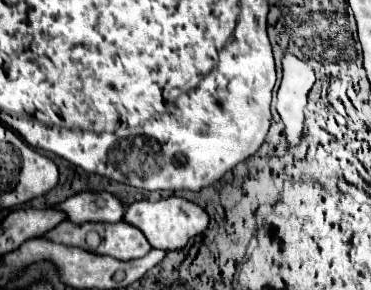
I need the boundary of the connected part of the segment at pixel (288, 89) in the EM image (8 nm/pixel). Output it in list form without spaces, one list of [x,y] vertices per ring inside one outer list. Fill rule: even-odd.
[[[283,52],[283,80],[277,94],[277,112],[285,124],[285,136],[291,146],[299,144],[303,130],[303,110],[313,84],[313,68],[291,52]]]

